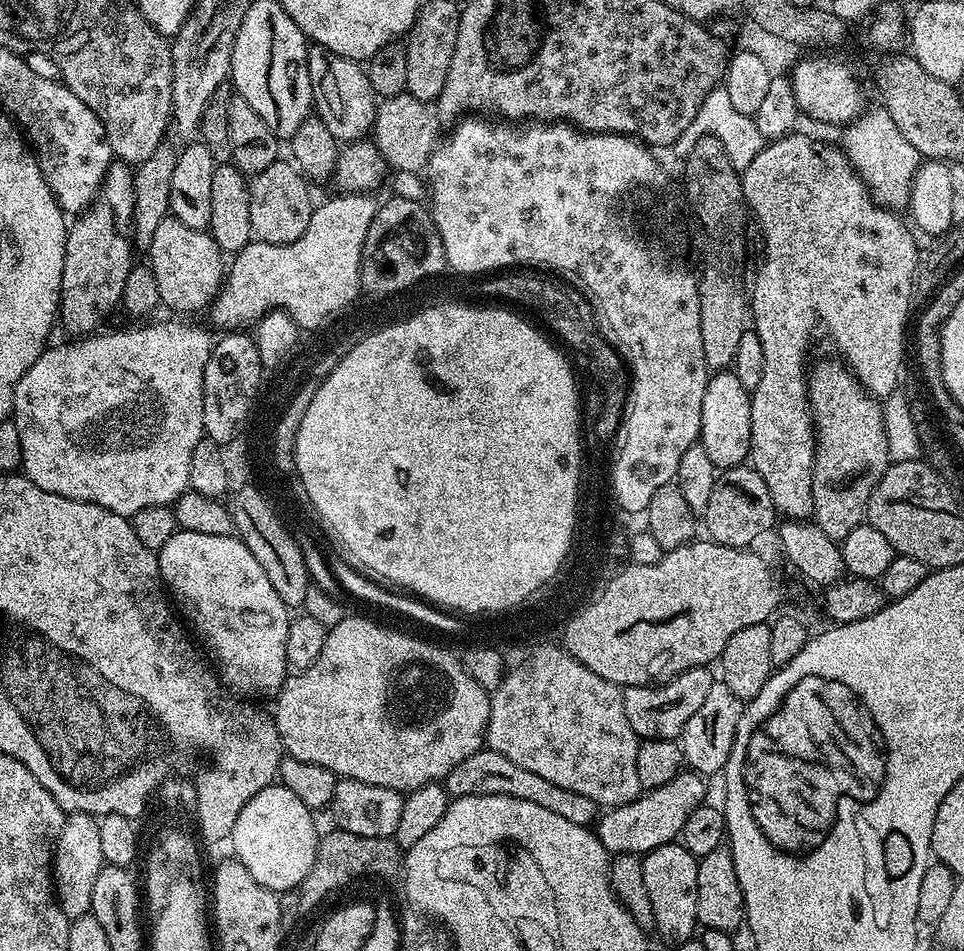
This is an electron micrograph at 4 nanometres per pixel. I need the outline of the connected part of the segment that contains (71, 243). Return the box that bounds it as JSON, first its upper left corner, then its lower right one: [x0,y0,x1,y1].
[59,162,136,338]

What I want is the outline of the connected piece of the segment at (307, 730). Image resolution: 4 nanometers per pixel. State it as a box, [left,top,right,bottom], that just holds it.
[274,614,490,794]

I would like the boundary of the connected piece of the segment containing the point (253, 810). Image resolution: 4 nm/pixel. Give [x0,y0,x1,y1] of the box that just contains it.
[230,782,320,894]

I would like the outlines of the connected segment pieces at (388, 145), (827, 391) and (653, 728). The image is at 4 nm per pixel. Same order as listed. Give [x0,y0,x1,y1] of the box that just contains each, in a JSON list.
[[371,90,442,174],[808,360,890,492],[624,667,714,740]]

